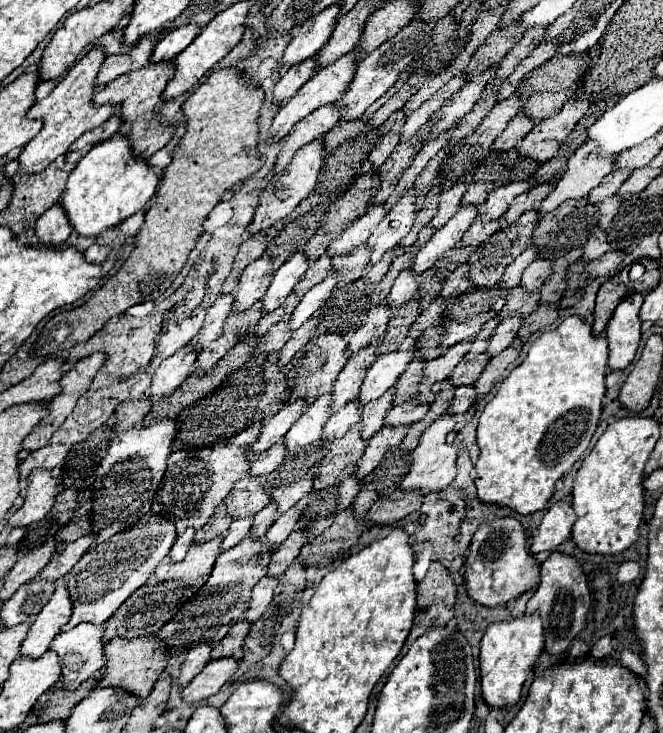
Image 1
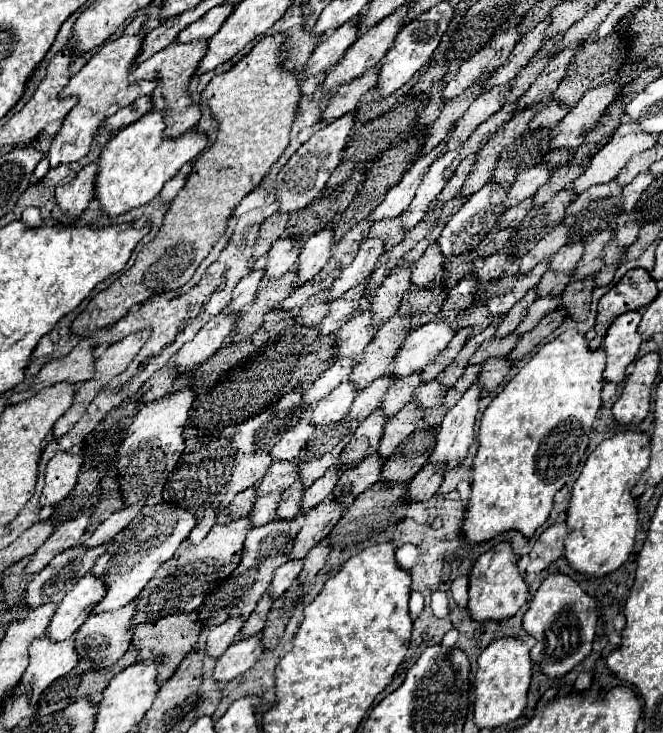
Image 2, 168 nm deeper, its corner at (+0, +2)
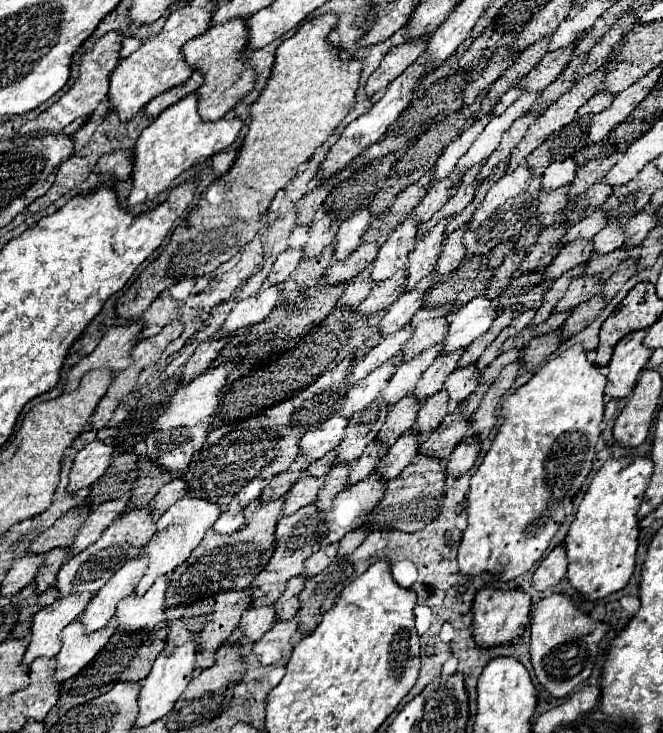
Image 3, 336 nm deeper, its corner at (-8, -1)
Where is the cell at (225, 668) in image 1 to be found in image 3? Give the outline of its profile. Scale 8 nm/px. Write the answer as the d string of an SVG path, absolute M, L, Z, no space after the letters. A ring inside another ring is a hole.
M289 620L289 622L277 622L269 632L263 634L261 640L257 640L253 644L253 654L257 656L257 660L265 666L277 664L283 656L285 646L289 644L289 640L293 638L297 630L297 622Z

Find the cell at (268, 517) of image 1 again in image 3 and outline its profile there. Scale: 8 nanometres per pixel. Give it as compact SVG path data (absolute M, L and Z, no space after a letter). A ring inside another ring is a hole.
M343 464L343 466L333 466L325 478L323 478L323 486L319 488L319 494L315 498L315 506L319 512L327 512L329 510L329 504L333 500L333 496L341 490L345 490L345 476L349 474L349 466Z

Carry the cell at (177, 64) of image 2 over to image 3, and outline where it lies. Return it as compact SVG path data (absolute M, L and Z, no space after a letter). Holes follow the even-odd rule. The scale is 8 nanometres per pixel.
M231 20L221 26L211 26L205 34L195 36L183 46L185 62L193 70L203 72L203 84L197 88L197 110L203 122L215 122L223 118L235 106L235 102L253 88L255 74L251 66L245 64L241 48L245 48L245 20Z

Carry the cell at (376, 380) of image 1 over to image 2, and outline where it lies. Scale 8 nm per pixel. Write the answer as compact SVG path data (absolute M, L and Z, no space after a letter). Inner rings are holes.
M433 319L411 331L399 349L395 361L391 363L391 373L395 379L407 377L417 369L431 363L455 337L457 329L447 325L445 319Z

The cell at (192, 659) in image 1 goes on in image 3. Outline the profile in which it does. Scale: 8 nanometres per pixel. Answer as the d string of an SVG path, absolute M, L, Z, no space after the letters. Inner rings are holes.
M269 606L269 608L249 608L241 616L239 630L243 632L243 636L247 640L257 642L273 624L275 624L275 610L273 610L273 606Z

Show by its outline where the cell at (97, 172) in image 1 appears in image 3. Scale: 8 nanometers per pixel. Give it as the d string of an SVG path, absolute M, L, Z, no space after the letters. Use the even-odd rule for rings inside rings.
M187 94L177 104L163 110L137 138L133 146L133 188L125 198L125 206L131 208L135 204L153 202L161 192L165 192L171 182L195 166L201 158L209 158L223 148L231 146L239 136L241 120L237 118L221 118L217 122L201 122L197 114L197 96Z

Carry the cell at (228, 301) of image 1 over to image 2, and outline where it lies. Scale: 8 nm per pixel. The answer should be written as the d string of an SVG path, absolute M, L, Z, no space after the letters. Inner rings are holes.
M255 269L237 283L237 287L233 291L233 299L225 307L225 313L241 313L245 307L249 307L253 303L257 289L259 289L259 283L263 279L263 273L265 273L263 269Z

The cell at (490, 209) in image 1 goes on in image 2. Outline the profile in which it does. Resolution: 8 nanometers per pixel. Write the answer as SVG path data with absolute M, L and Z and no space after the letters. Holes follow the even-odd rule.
M539 163L533 169L525 169L517 175L515 183L509 187L509 195L505 199L505 207L513 207L519 205L523 199L533 197L533 193L537 193L537 189L547 183L551 177L551 169L545 163Z

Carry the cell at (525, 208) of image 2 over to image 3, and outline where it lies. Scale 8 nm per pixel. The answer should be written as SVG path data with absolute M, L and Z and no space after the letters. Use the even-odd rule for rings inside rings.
M563 186L557 192L543 194L539 198L539 206L537 206L537 220L539 220L539 224L543 228L545 226L551 226L555 214L561 212L565 208L565 204L567 204L567 186Z

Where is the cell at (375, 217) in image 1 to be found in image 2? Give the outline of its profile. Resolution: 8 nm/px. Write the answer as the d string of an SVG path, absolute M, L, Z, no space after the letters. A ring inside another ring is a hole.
M445 137L445 141L443 141L437 149L433 149L431 153L421 155L421 157L415 161L415 165L403 175L403 179L401 179L395 187L391 187L391 189L387 191L387 197L383 199L383 203L379 203L379 205L373 209L373 213L371 213L371 219L373 219L373 221L393 219L393 217L401 215L401 213L409 207L409 203L411 203L413 197L415 197L417 187L419 187L421 181L423 181L423 175L429 171L429 165L437 159L437 155L439 155L441 149L447 145L447 141L449 141L449 137Z

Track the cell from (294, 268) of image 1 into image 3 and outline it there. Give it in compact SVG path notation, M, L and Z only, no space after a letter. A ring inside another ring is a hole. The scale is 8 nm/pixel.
M359 210L353 214L353 218L347 218L345 222L341 222L333 242L333 260L345 260L361 244L359 240L367 230L369 220L371 220L371 212Z

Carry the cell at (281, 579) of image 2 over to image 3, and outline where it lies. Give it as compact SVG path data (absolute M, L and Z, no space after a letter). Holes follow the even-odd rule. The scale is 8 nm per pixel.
M329 544L325 548L321 548L319 552L315 552L313 556L309 556L305 560L305 566L303 566L303 574L307 578L313 578L317 576L321 570L325 570L333 560L335 560L335 554L337 554L337 544Z

